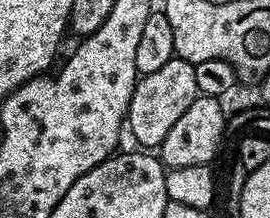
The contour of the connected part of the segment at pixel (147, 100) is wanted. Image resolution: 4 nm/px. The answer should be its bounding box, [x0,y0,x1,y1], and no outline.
[127,56,197,148]

